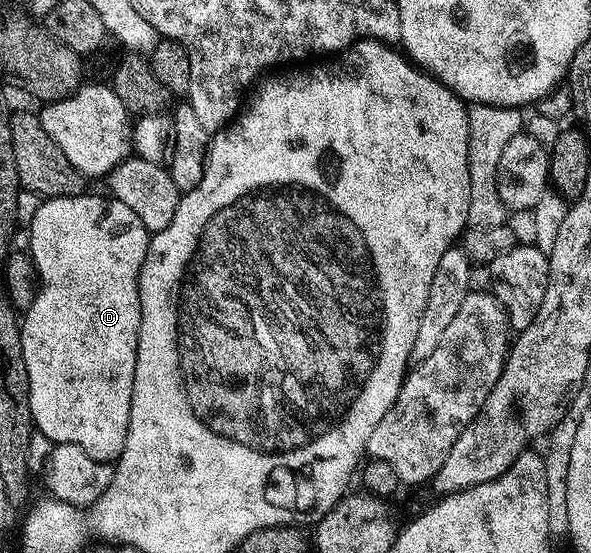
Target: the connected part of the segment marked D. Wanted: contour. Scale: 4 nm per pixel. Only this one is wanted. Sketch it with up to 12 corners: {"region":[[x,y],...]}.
{"region":[[41,200],[20,322],[32,423],[122,455],[147,227]]}

